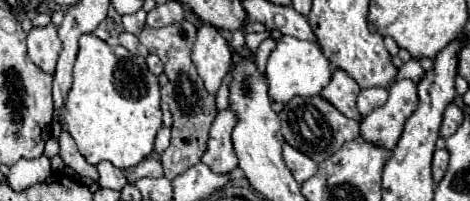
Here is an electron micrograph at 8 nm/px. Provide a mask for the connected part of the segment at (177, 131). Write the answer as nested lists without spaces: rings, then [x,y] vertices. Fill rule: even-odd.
[[[189,21],[173,23],[161,29],[151,29],[145,27],[139,35],[139,41],[149,49],[149,53],[155,53],[163,65],[165,65],[165,75],[169,77],[169,83],[161,87],[161,99],[169,103],[171,115],[173,115],[173,135],[171,135],[171,145],[163,151],[161,155],[161,165],[165,169],[167,179],[175,179],[189,167],[201,161],[201,157],[207,151],[207,139],[209,139],[209,129],[211,123],[217,117],[217,105],[215,105],[215,95],[211,95],[205,87],[203,81],[191,61],[191,49],[195,43],[197,27]]]

